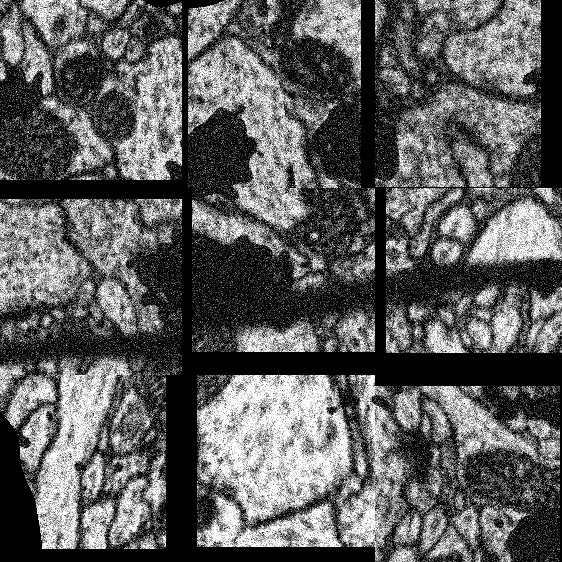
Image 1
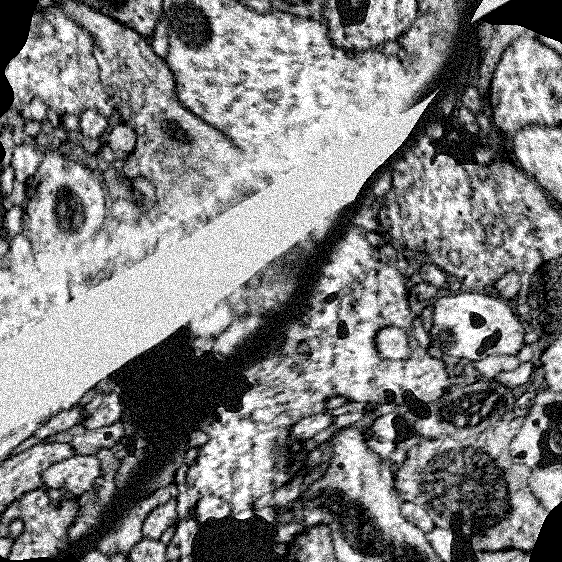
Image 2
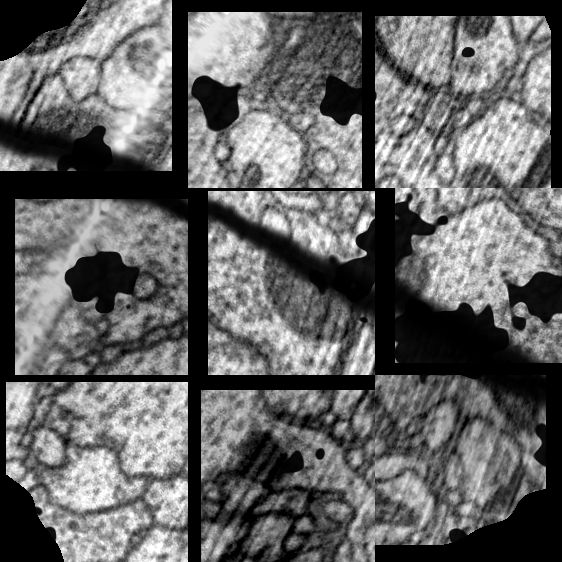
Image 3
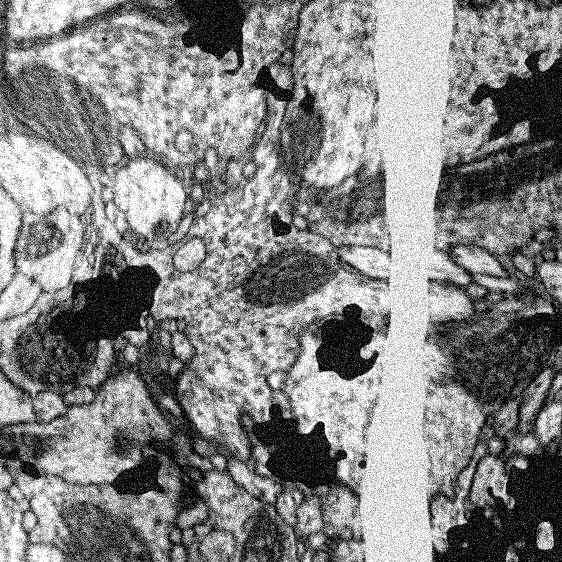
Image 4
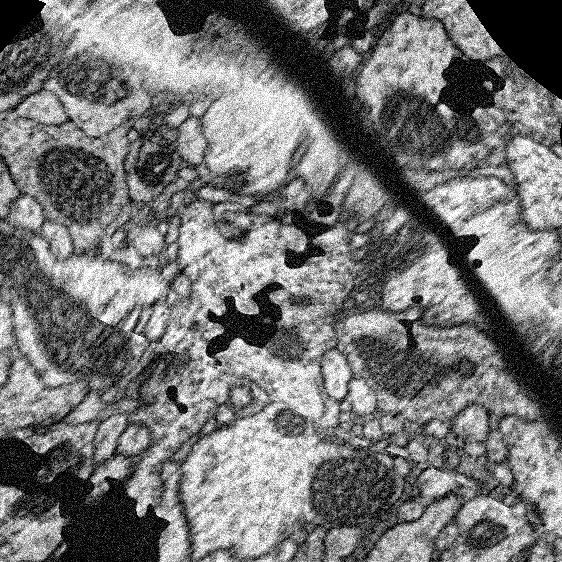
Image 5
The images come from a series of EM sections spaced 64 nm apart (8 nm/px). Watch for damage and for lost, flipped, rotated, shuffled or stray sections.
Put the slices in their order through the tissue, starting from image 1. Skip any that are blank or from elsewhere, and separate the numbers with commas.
1, 5, 2, 4, 3

